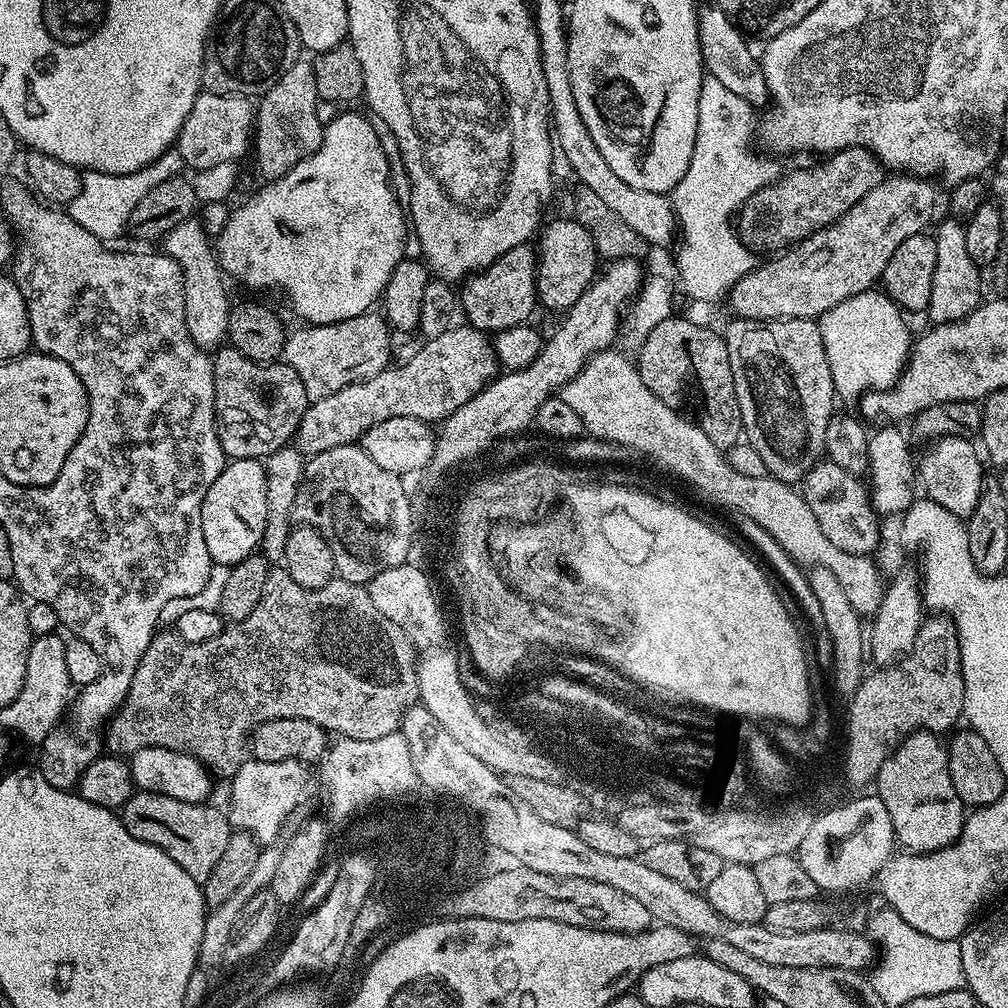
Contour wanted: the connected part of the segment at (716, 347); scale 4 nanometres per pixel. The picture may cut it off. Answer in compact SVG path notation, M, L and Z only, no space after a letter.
M672 314L668 319L658 322L656 326L643 337L644 346L640 350L638 367L642 374L642 382L662 402L670 405L677 403L676 399L687 390L688 384L696 391L700 399L700 417L698 423L701 430L721 450L733 448L741 443L744 423L738 406L738 394L734 390L734 374L730 370L730 354L719 331L711 332L692 320L683 320L678 314Z

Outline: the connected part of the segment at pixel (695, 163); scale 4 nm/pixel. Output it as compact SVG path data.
M705 75L702 82L702 94L698 94L698 134L694 142L694 154L682 182L670 193L672 210L676 214L678 225L678 244L676 268L680 271L680 280L684 288L696 300L716 300L727 297L736 283L756 267L758 260L751 248L748 248L737 236L734 217L755 191L780 179L782 169L772 160L763 160L748 147L754 144L754 133L758 128L757 117L752 117L753 105L747 104L738 94L726 90L718 78Z

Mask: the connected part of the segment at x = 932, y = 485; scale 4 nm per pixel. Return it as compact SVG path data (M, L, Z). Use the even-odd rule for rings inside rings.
M967 435L940 436L927 445L928 453L918 460L918 484L924 487L923 495L927 499L938 502L938 506L950 510L950 514L966 518L974 514L974 506L978 506L978 498L983 494L984 464L977 445L971 444ZM976 448L977 452L976 453ZM980 456L981 460L980 461Z

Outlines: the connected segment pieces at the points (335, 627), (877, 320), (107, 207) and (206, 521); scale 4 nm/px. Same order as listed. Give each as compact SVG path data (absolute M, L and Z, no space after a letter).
M285 570L269 571L268 581L266 582L266 590L262 590L262 598L258 602L258 606L254 606L254 610L245 620L238 621L237 624L225 627L224 631L218 633L214 638L210 638L206 642L194 642L193 644L187 644L175 630L160 630L156 635L152 637L150 646L146 646L146 650L142 654L142 662L138 662L138 670L134 670L134 682L130 682L130 690L126 694L126 698L121 702L119 710L112 715L112 719L108 721L106 725L106 748L111 755L121 758L130 758L138 750L142 750L146 746L162 746L166 750L174 750L175 752L181 752L182 754L190 754L194 758L198 758L204 764L205 768L212 773L213 777L231 778L235 773L243 766L245 760L250 756L250 737L252 731L260 724L265 724L271 720L277 720L278 718L302 718L303 720L313 720L317 726L323 728L325 733L333 734L337 737L348 737L350 739L374 739L383 738L391 732L397 731L402 722L402 718L406 714L406 710L417 703L418 700L418 678L416 677L416 665L418 663L417 657L414 655L414 645L409 640L407 634L403 632L398 626L394 626L394 622L390 622L390 618L386 618L381 614L377 608L374 607L374 602L370 602L370 594L367 587L362 584L355 584L354 582L346 582L345 580L335 578L330 581L326 586L322 586L321 589L307 589L303 586L298 586L297 582L294 582L293 578L290 578L290 574Z
M878 288L852 295L850 299L817 317L823 349L826 350L827 362L830 363L832 384L841 401L844 399L855 403L867 392L892 388L897 383L904 371L904 365L907 364L912 345L912 333L910 334L904 319L903 311L889 299L886 292Z
M169 150L161 154L157 160L150 162L144 168L139 168L130 174L106 174L105 172L83 173L82 190L78 190L78 198L74 198L66 206L69 216L78 222L90 234L94 234L101 242L112 242L115 236L120 236L129 227L134 210L154 186L166 182L166 178L174 178L185 171L186 165L182 154Z
M232 460L202 498L202 534L213 564L234 565L260 548L266 530L266 474L260 460Z

